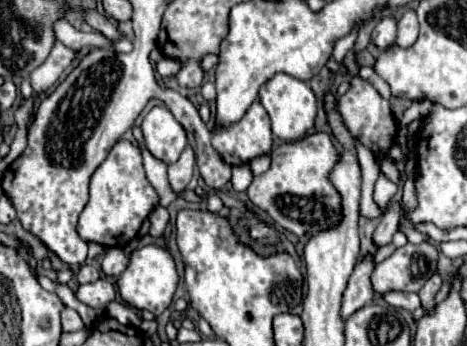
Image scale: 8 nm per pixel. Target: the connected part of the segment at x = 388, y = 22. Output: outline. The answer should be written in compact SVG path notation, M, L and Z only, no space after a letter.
M384 17L378 21L378 25L372 31L372 43L384 51L386 47L390 47L396 39L396 21L392 17Z

